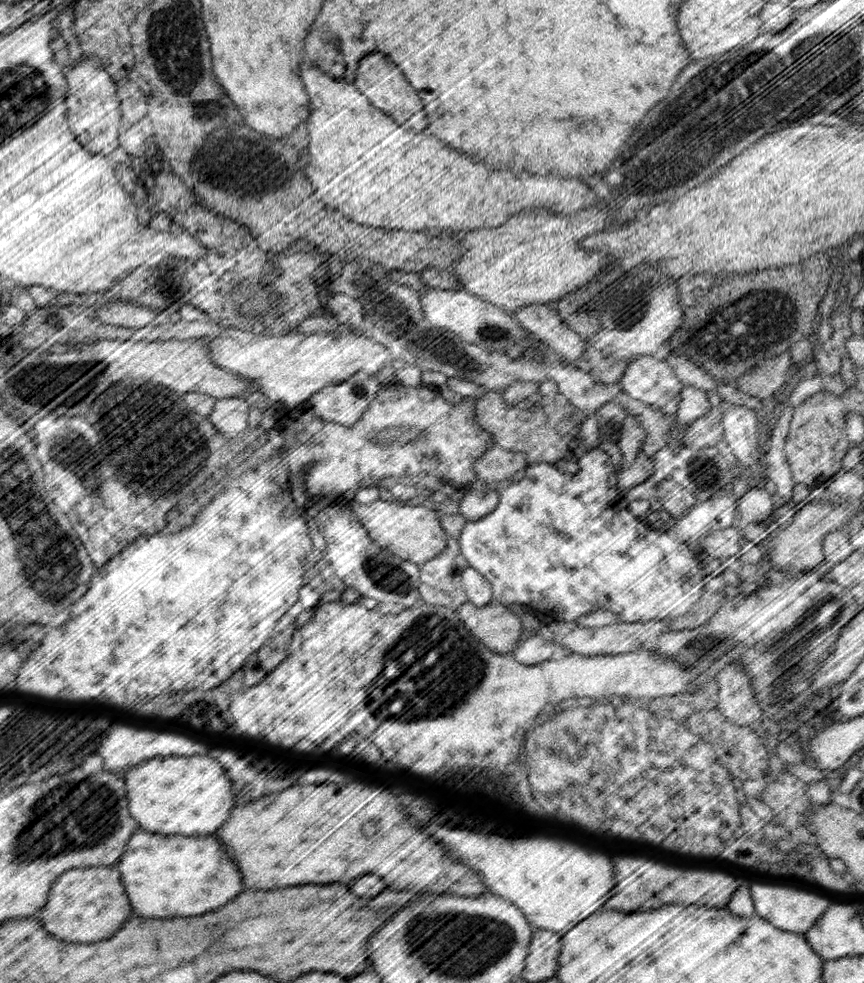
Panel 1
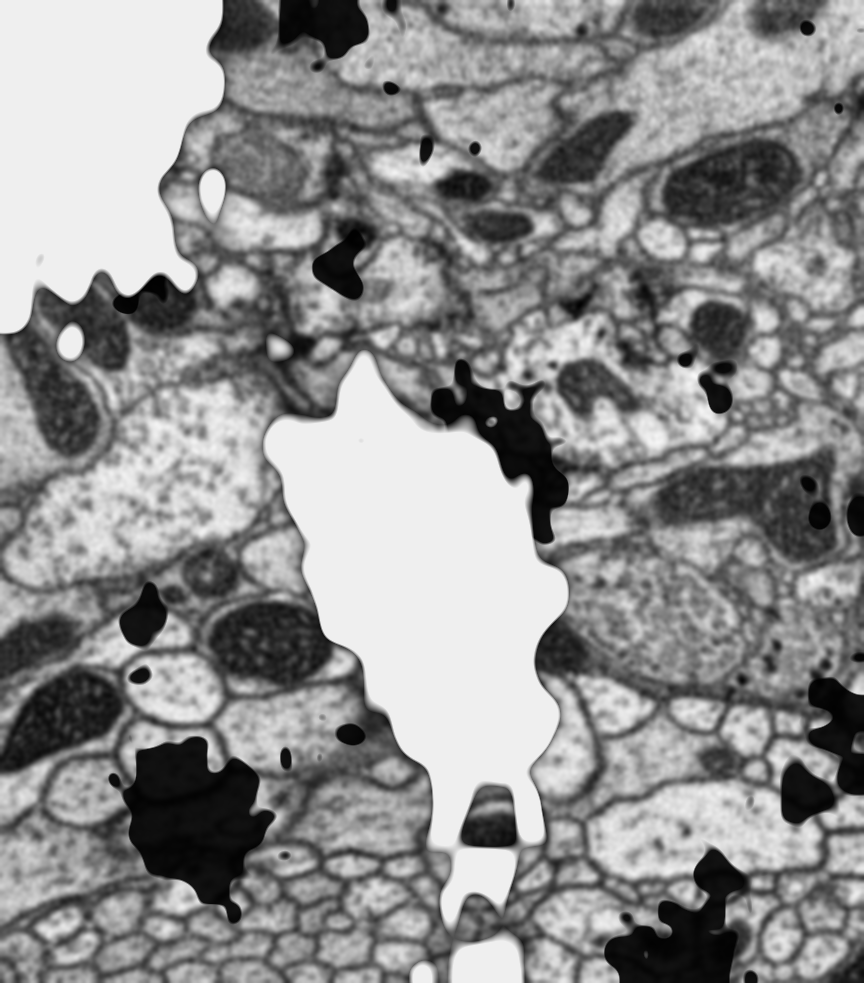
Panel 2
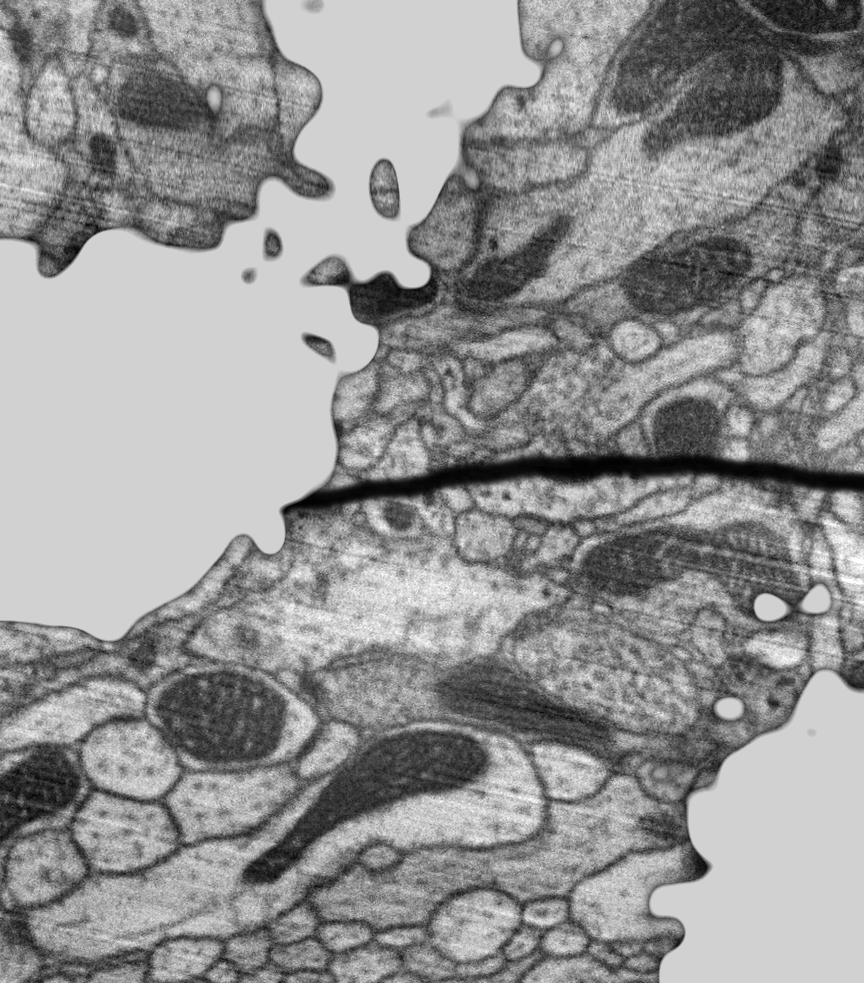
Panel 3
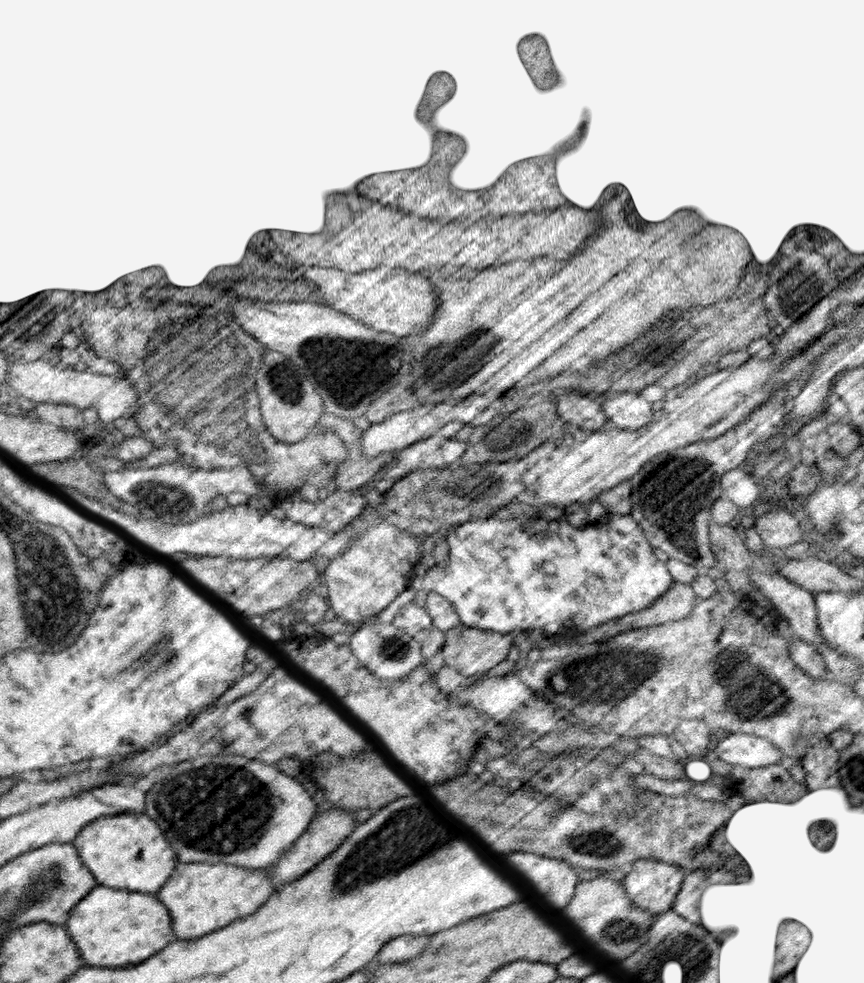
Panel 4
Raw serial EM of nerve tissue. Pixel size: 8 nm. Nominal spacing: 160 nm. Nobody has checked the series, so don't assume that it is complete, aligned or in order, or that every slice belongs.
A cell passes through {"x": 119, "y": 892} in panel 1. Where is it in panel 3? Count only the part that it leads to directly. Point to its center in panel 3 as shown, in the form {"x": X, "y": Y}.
{"x": 39, "y": 869}

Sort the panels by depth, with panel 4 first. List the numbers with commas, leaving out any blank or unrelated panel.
4, 3, 2, 1

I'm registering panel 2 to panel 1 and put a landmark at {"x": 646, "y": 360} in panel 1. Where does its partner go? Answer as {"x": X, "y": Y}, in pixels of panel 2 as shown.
{"x": 649, "y": 209}

